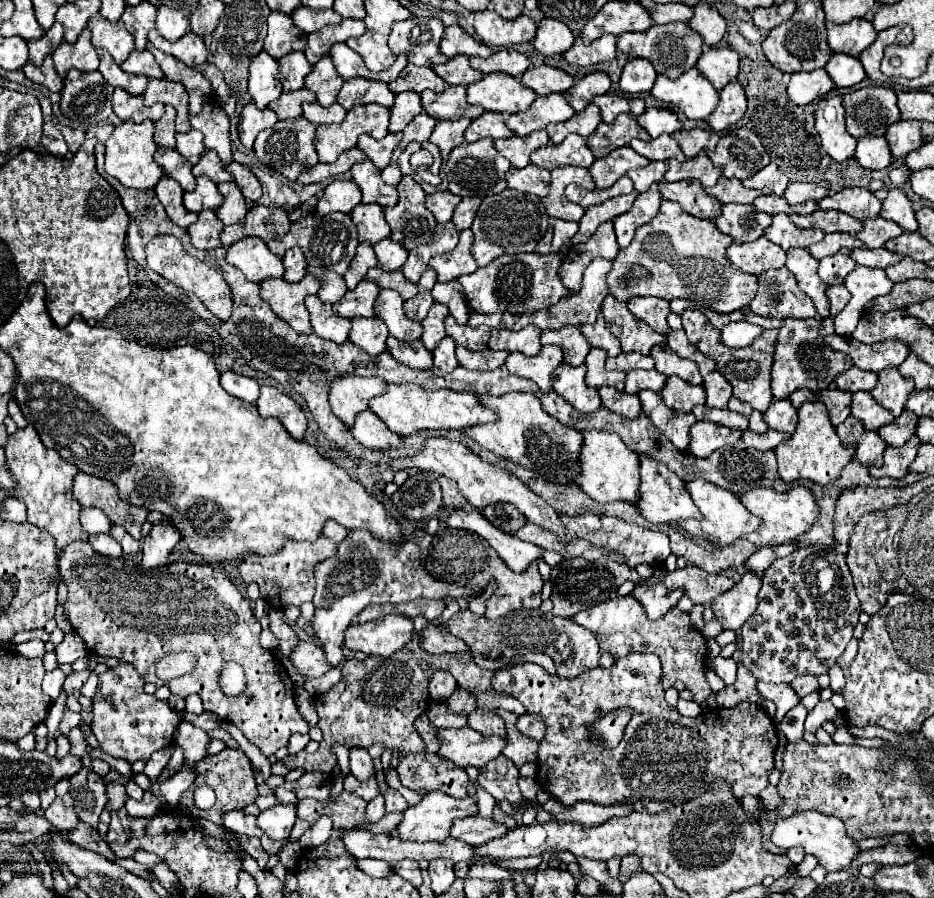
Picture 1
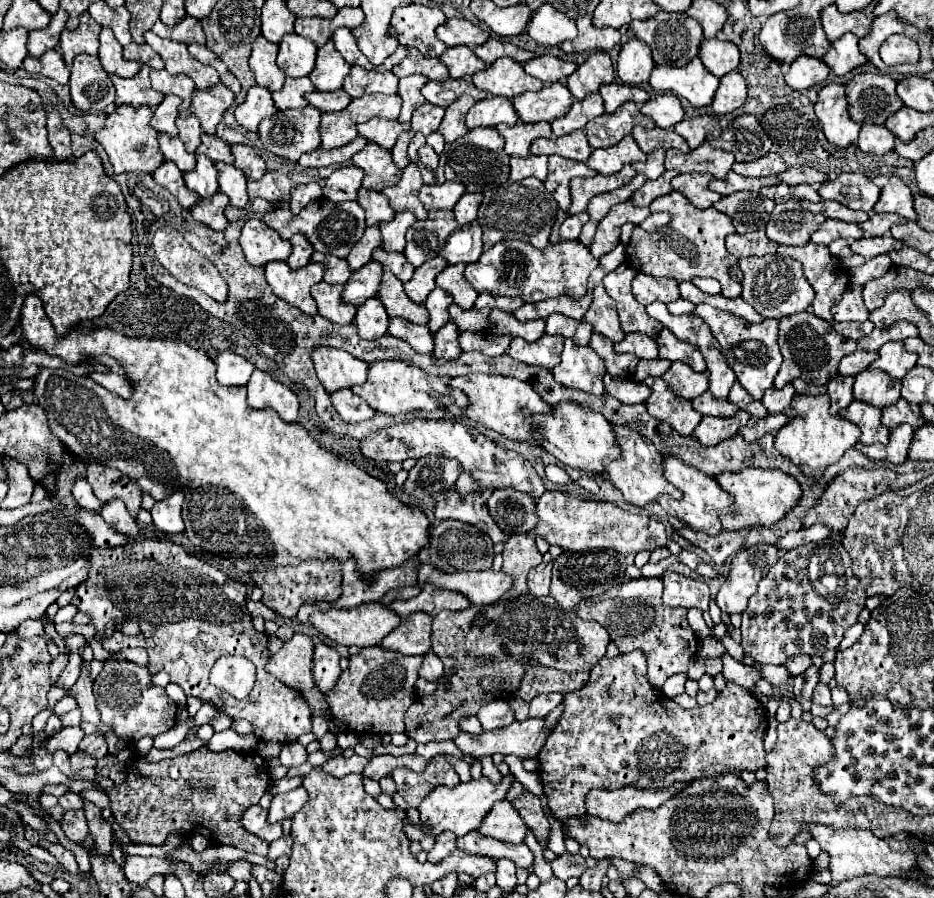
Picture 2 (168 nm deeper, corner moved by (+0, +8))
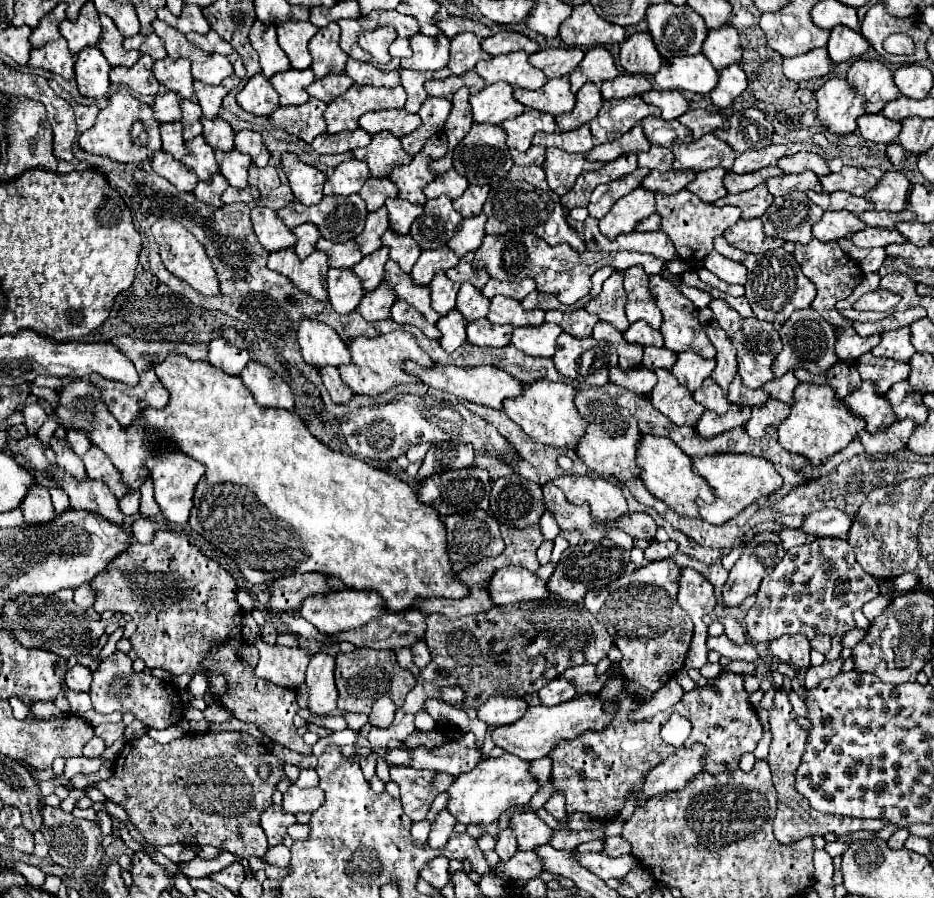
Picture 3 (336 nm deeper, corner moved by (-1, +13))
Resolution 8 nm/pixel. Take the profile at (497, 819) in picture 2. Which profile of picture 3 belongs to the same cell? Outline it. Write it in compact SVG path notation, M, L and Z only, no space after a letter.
M534 811L514 815L510 819L510 829L514 829L516 833L520 851L534 851L540 845L550 843L554 835L554 831Z

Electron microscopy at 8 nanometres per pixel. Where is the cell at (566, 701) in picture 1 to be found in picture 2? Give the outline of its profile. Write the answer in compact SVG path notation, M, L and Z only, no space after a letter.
M633 650L629 654L619 654L617 658L609 660L609 658L601 658L593 670L591 670L591 678L589 682L577 690L577 692L569 692L563 696L563 714L555 726L555 736L549 736L545 746L541 748L537 756L537 762L539 762L539 776L541 776L541 782L543 782L543 792L549 796L549 806L555 814L557 820L565 820L569 816L581 816L585 814L585 794L591 790L591 788L603 788L603 790L615 790L617 786L637 786L637 788L669 788L673 786L675 782L693 782L697 778L705 778L705 776L715 776L715 774L723 774L723 772L731 772L731 774L741 774L745 770L749 772L757 772L759 768L765 768L767 762L765 762L765 750L763 750L763 736L765 736L765 730L767 730L767 722L769 722L769 714L767 714L767 708L743 686L739 684L733 684L733 682L727 682L727 688L723 692L719 692L719 696L707 704L707 706L695 706L693 710L683 710L681 706L677 706L671 698L667 698L665 694L661 694L659 690L655 690L651 684L649 684L649 678L647 678L647 656L643 654L643 650Z

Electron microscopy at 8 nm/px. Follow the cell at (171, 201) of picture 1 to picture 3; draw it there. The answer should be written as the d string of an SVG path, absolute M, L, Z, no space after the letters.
M156 151L154 153L154 157L152 157L152 169L158 175L166 177L180 191L192 191L194 185L200 181L192 169L186 169L186 165L182 165L178 159L174 159L166 151Z

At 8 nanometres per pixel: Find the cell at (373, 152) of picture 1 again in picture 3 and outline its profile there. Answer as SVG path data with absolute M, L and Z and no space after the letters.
M382 109L370 111L360 117L360 127L366 129L370 135L378 131L390 131L398 137L404 137L420 127L420 115L406 113L404 109Z

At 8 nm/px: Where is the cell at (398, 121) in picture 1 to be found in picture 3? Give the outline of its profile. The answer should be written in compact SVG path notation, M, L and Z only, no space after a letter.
M402 69L400 77L402 77L402 87L406 89L406 105L404 109L408 113L418 113L420 105L424 103L424 99L428 97L424 83L430 79L446 79L450 75L448 69L440 69L440 71L410 71L410 69Z

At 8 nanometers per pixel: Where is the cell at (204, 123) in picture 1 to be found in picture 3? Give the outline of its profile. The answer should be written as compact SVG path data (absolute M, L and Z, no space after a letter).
M236 75L228 77L228 79L226 79L222 85L218 85L218 87L206 85L206 83L202 83L202 81L194 81L194 93L196 93L196 99L198 99L200 107L202 107L204 117L208 117L208 119L210 119L210 117L216 117L216 115L218 115L218 109L220 109L220 105L222 105L224 95L226 95L230 89L234 89L238 83L240 83L240 79L238 79Z

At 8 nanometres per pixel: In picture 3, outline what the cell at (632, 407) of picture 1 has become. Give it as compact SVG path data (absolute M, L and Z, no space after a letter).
M642 365L634 367L634 369L614 367L614 369L610 369L610 381L628 389L628 391L648 395L656 385L656 375L654 375L654 371L650 371Z

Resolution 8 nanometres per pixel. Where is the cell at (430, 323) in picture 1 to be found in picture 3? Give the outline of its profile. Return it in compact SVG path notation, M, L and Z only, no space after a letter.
M436 273L434 279L430 281L430 289L432 289L432 307L440 315L446 315L450 309L454 309L456 293L460 289L458 283L450 281L446 273Z

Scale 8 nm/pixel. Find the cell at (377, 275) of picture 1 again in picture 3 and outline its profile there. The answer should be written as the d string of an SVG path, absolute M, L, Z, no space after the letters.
M388 229L384 235L382 235L382 243L390 247L390 259L394 259L402 271L410 273L414 263L418 261L422 249L418 243L412 241L410 235L398 235L396 231Z

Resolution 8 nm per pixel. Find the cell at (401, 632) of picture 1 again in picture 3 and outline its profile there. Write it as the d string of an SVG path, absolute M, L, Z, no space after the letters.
M342 589L342 591L332 591L326 595L312 595L300 607L300 615L308 623L312 623L320 633L326 633L326 635L366 625L372 617L378 617L382 613L384 613L382 597L370 589L360 589L360 591L358 589Z

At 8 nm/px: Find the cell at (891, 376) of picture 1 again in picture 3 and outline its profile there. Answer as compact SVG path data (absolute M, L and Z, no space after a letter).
M900 327L894 331L882 333L880 343L872 349L872 355L876 357L892 357L898 361L910 361L910 357L916 353L916 349L910 343L910 329Z

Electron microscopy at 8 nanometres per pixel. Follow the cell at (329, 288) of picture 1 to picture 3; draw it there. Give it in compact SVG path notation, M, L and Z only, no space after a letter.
M318 239L318 249L326 251L328 253L328 259L330 259L330 267L354 267L356 263L362 261L362 253L360 253L360 247L354 243L354 241L344 241L344 243L334 243L334 241L328 241L328 239Z

